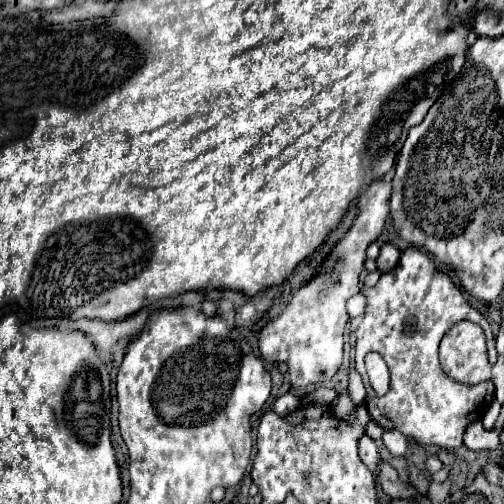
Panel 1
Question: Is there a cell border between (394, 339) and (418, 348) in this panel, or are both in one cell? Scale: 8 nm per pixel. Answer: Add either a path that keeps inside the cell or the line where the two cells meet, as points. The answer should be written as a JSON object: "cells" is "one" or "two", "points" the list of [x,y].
{"cells":"one","points":[[406,340]]}

